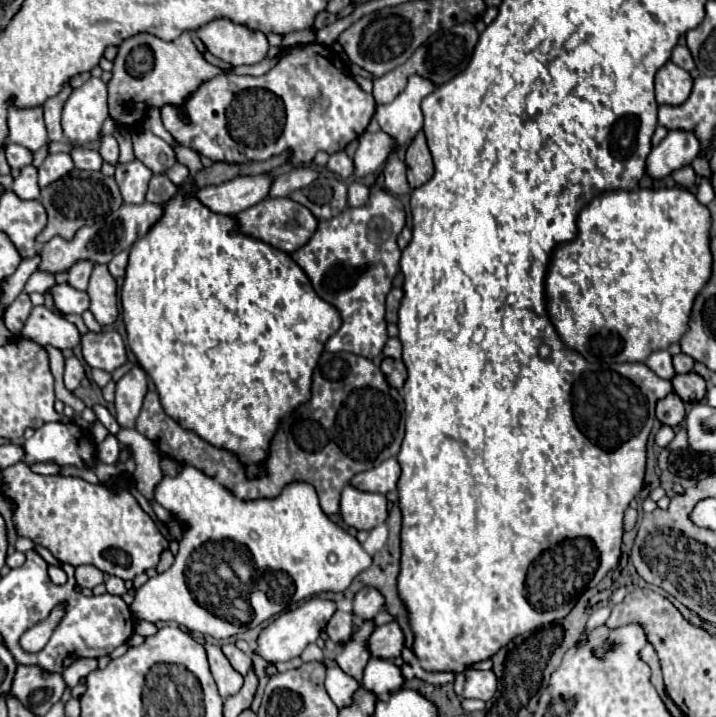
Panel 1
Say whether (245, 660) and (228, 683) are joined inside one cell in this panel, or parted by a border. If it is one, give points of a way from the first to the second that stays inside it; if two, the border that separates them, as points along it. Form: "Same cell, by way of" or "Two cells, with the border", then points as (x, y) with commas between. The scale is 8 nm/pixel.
Two cells, with the border (219, 643), (221, 651), (223, 651), (229, 663), (231, 663), (231, 667), (244, 676)

